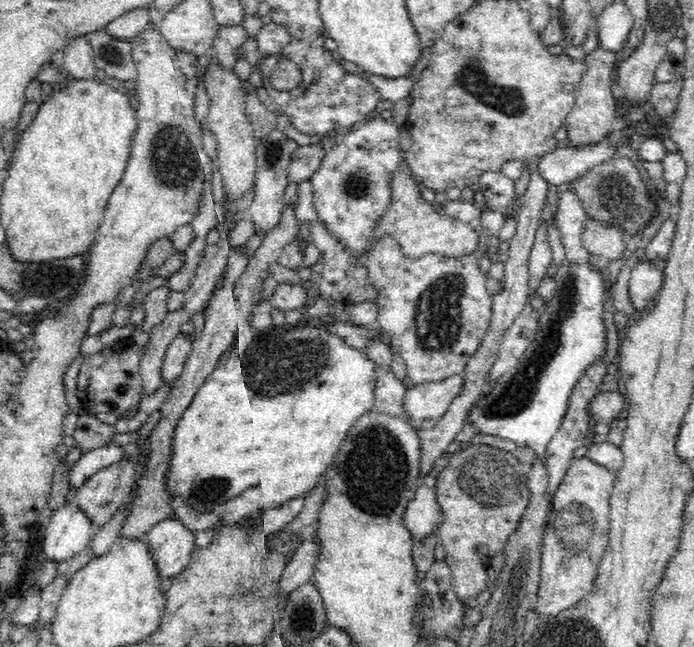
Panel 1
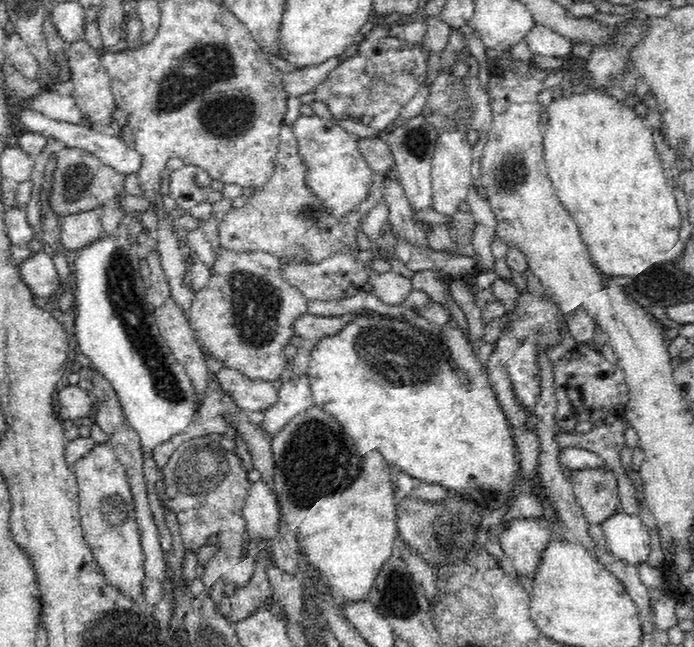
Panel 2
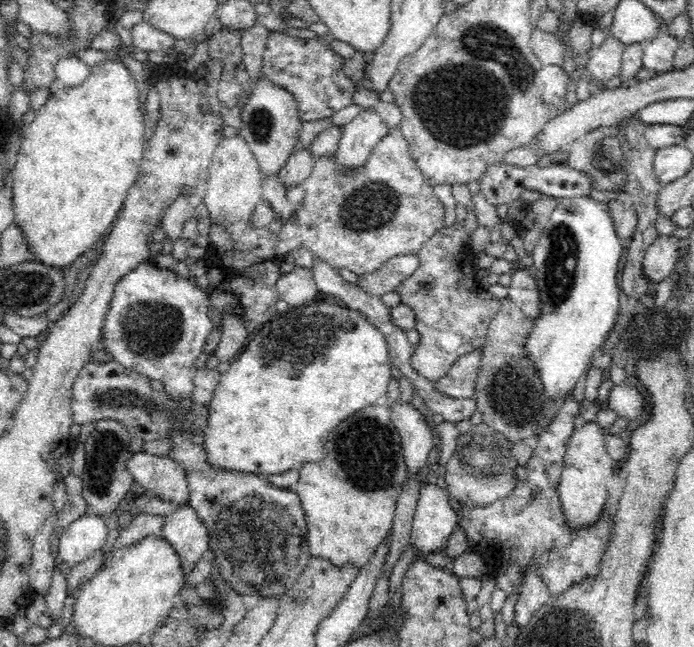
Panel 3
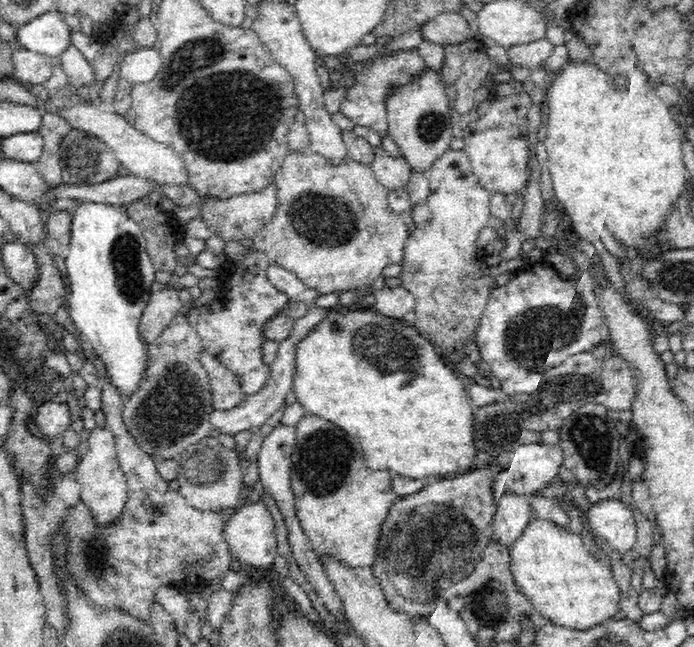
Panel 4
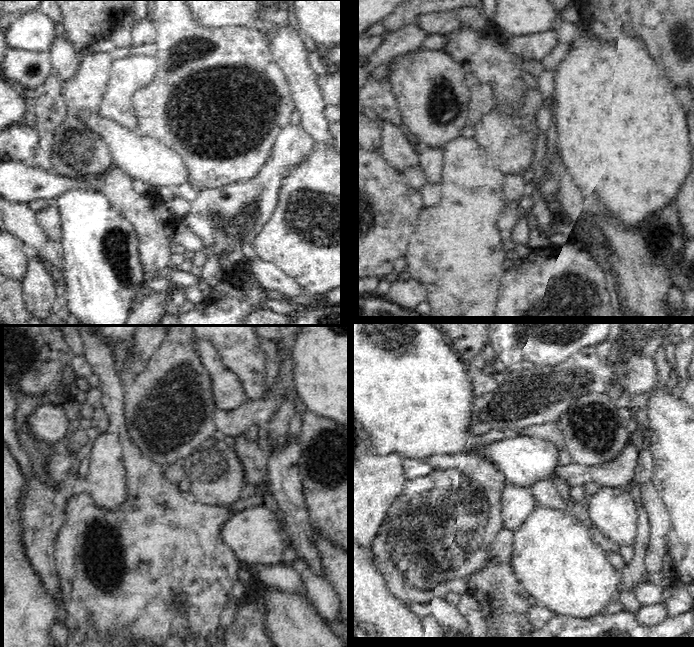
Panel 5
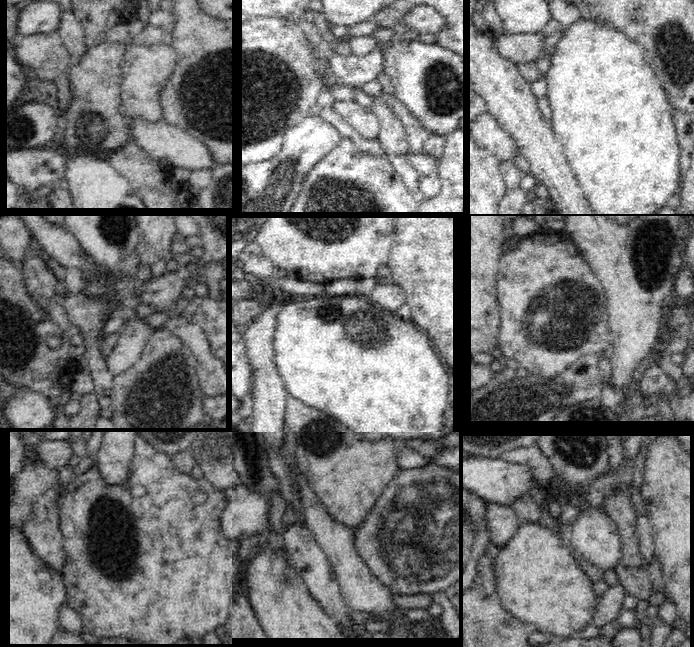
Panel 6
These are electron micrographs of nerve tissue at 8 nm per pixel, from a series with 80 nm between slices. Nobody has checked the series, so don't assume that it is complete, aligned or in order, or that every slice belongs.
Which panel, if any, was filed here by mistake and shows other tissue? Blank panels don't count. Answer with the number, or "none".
none

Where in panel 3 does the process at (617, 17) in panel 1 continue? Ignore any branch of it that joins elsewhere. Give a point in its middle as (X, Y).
(632, 23)

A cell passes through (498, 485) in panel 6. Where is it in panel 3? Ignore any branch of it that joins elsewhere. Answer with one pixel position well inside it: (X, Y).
(156, 475)

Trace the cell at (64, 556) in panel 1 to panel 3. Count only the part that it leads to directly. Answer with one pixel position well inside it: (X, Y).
(83, 537)

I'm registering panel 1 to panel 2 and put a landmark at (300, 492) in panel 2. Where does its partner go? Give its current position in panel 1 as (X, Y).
(389, 500)

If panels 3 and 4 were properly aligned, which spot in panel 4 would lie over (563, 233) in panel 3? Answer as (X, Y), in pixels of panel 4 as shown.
(126, 245)

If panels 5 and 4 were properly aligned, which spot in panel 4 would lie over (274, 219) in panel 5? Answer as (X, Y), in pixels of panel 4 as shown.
(280, 222)

